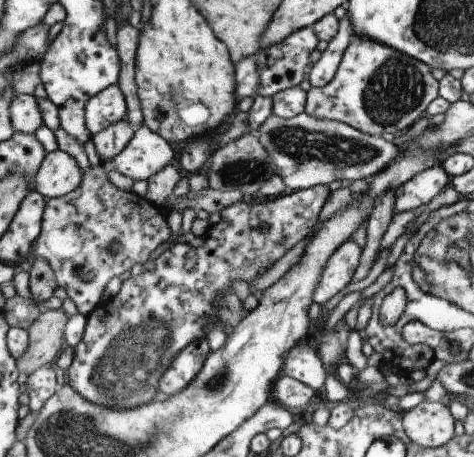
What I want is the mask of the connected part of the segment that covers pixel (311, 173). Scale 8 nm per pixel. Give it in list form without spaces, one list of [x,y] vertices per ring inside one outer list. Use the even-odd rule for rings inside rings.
[[[306,112],[292,119],[272,114],[258,132],[259,141],[269,151],[271,161],[278,165],[279,176],[292,191],[331,185],[333,181],[344,185],[355,180],[367,181],[399,155],[399,147],[387,143],[381,136],[371,136],[347,123],[320,119]]]

